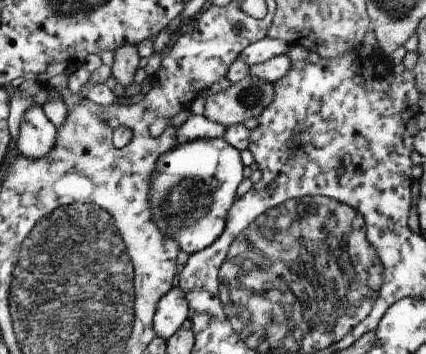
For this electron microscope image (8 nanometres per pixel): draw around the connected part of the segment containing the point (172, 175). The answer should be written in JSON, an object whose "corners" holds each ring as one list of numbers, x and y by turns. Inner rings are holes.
{"corners":[[223,137,190,140,161,154,150,176,148,201,152,221,160,228,164,238,169,237,176,241,180,250,187,254,212,245,225,230,231,205,237,197,237,187,244,179,243,167,240,151]]}

